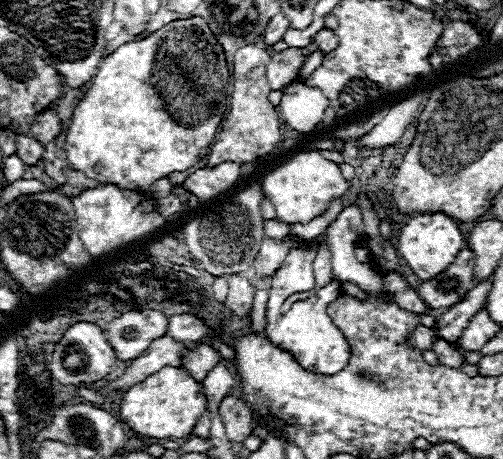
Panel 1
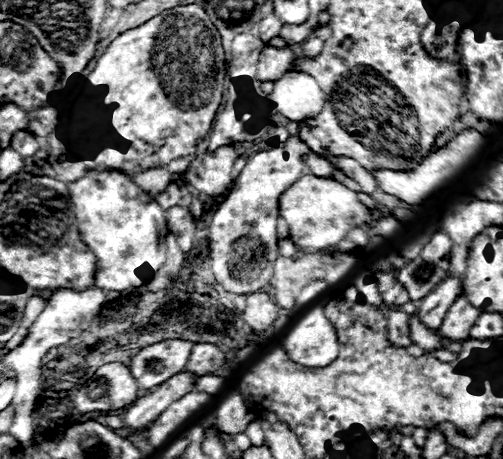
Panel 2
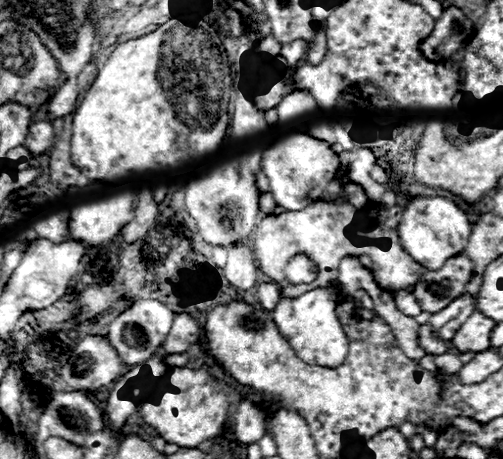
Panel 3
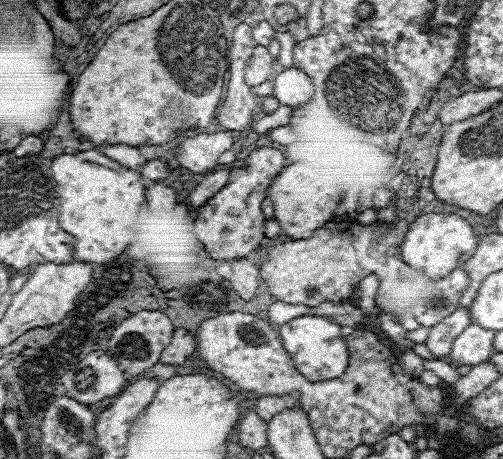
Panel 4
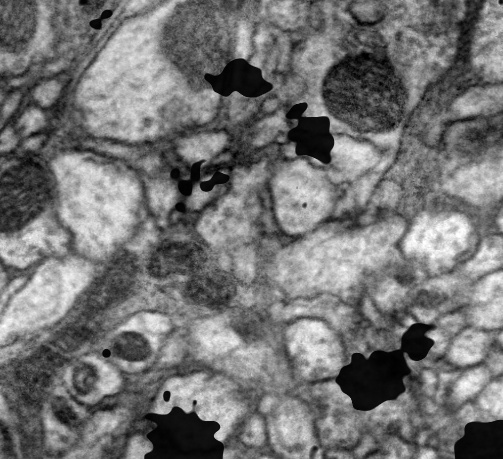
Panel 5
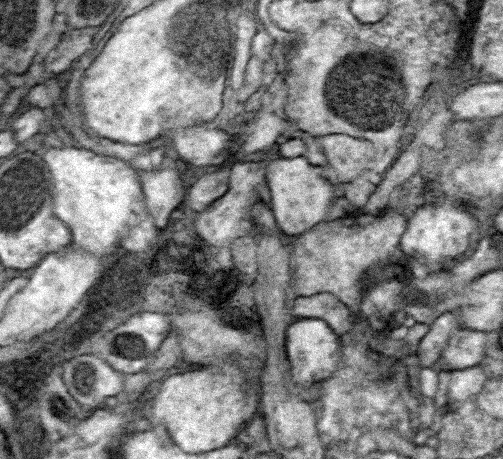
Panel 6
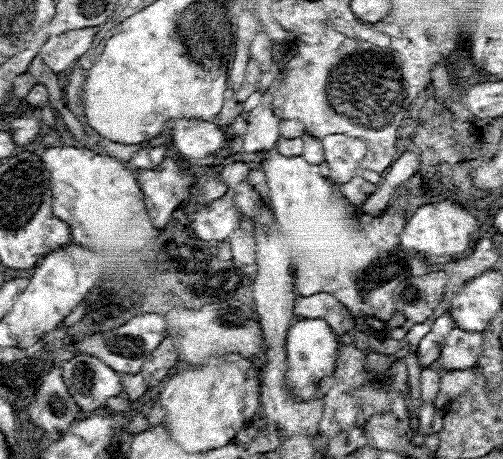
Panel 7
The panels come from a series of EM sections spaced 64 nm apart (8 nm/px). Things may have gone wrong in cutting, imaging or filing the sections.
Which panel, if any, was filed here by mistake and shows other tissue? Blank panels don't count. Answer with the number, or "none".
none

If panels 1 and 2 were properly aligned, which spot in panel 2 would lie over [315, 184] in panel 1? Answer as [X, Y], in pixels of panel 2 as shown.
[337, 212]

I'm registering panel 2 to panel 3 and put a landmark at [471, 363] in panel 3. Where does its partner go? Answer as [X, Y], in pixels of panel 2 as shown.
[455, 353]

